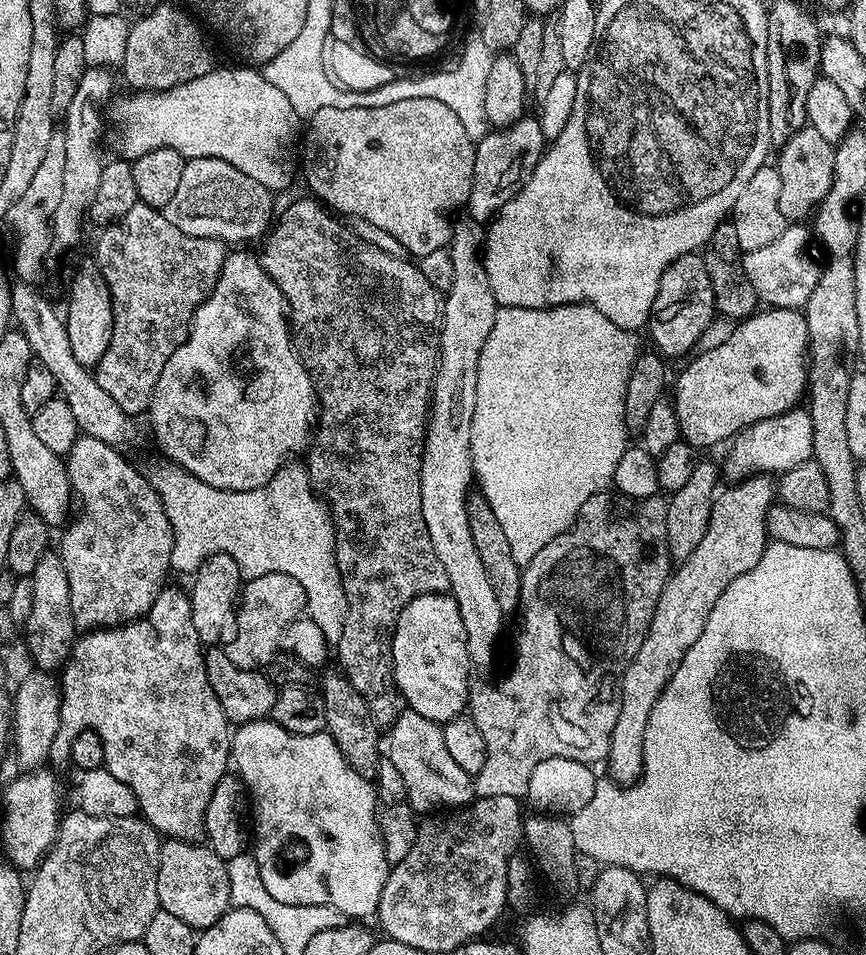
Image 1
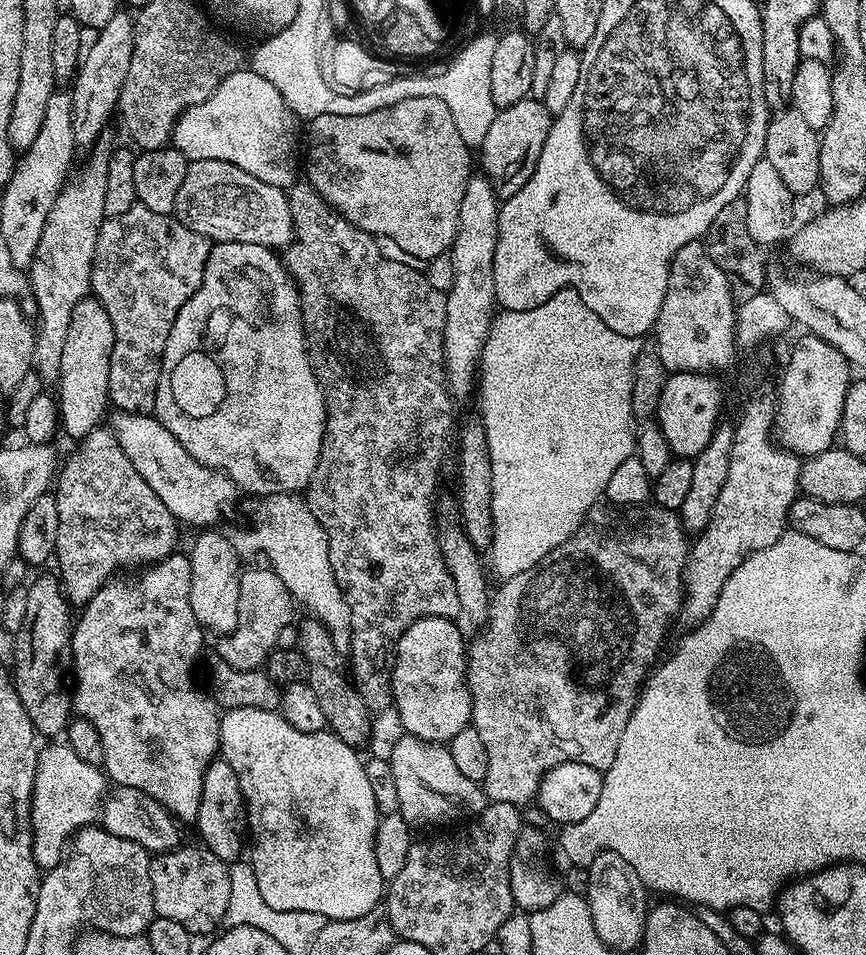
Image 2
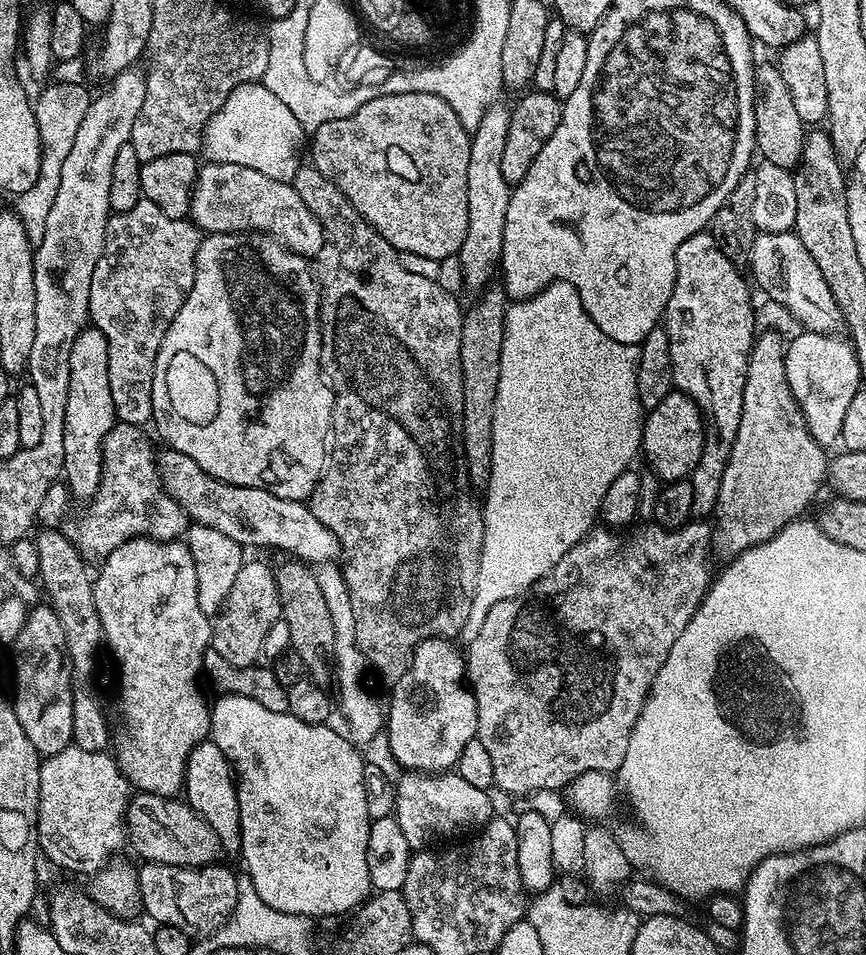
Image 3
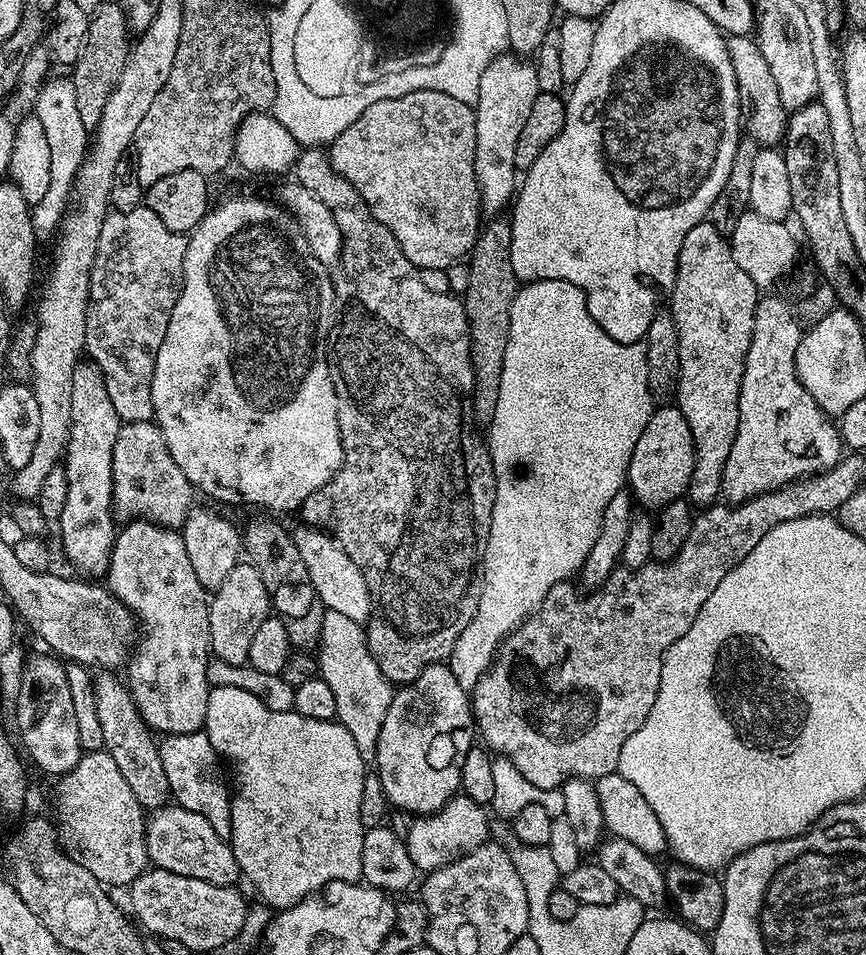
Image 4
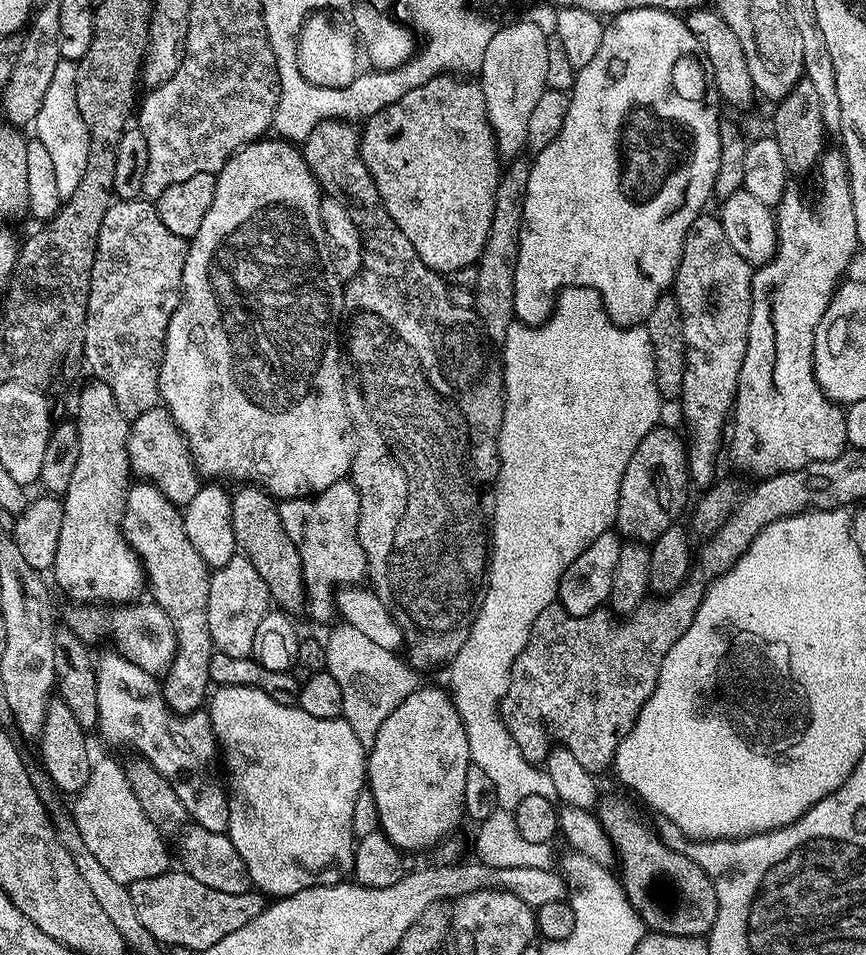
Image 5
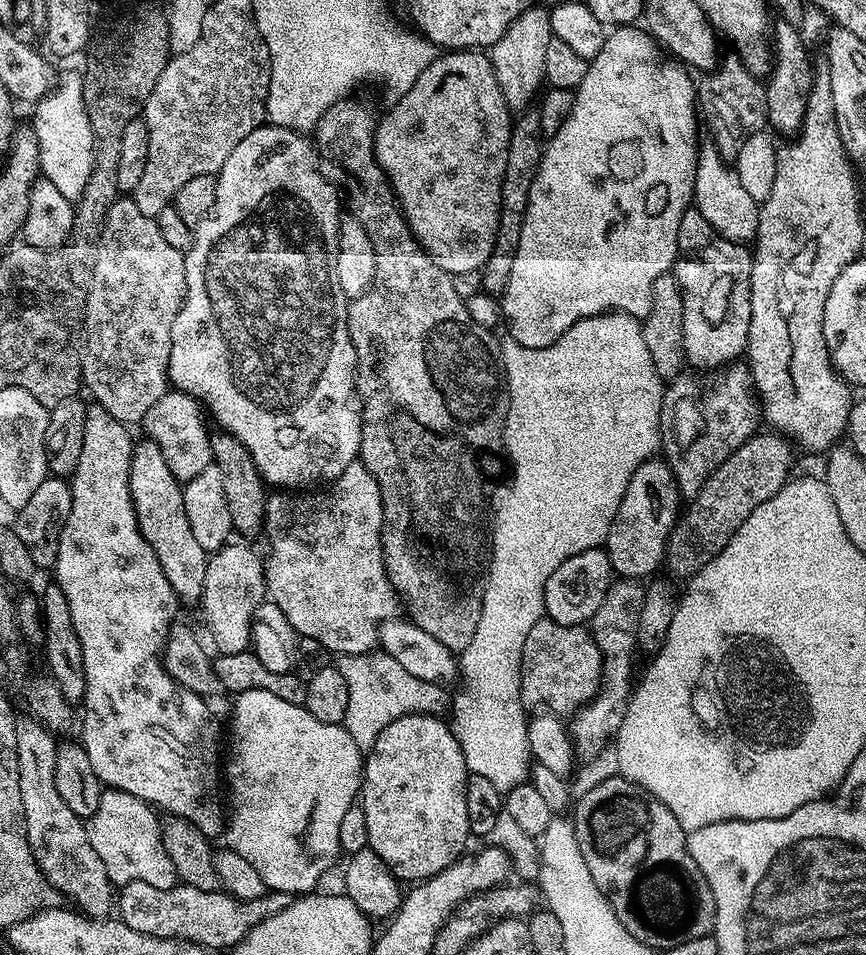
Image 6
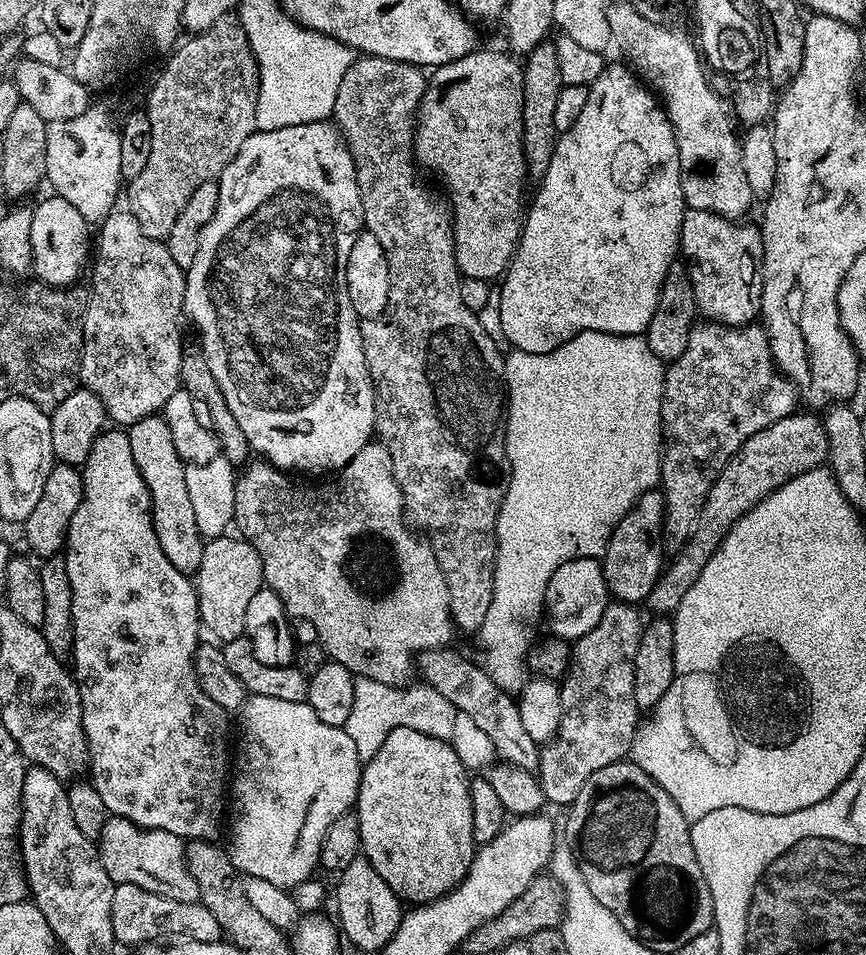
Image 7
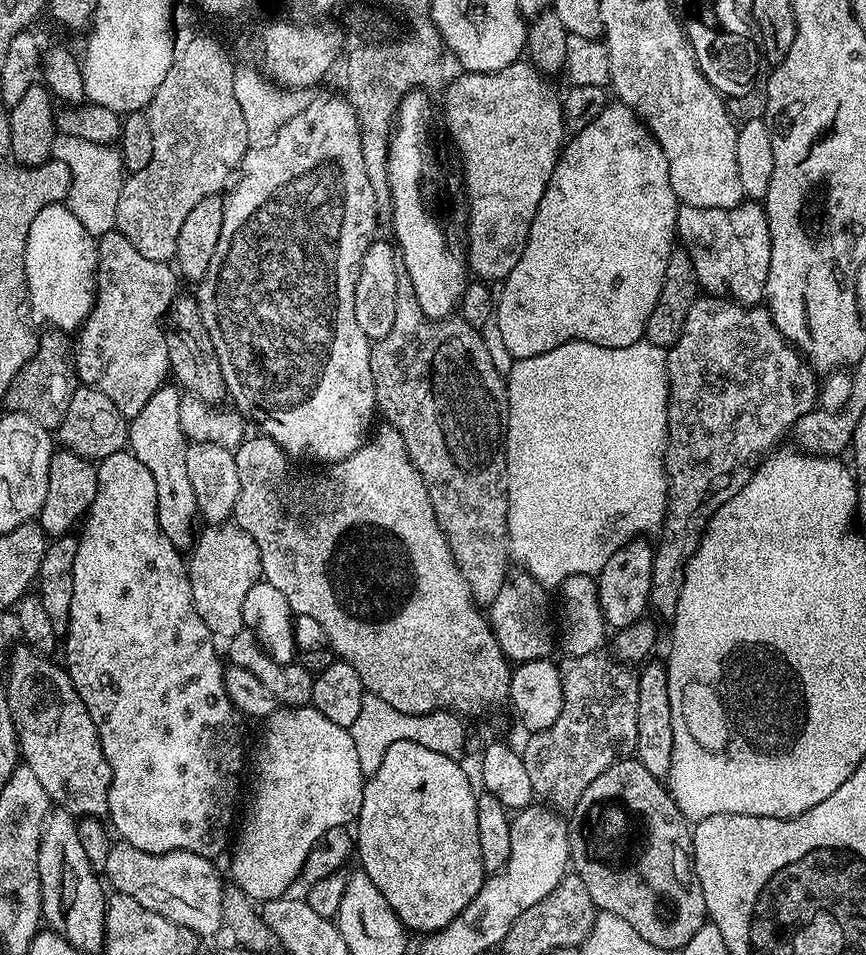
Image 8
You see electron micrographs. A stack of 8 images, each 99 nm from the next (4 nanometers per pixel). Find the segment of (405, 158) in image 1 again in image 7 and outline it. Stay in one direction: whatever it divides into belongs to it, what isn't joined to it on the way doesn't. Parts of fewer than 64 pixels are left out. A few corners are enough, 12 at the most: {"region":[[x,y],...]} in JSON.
{"region":[[483,48],[431,69],[414,160],[452,248],[496,282],[526,215],[524,69]]}

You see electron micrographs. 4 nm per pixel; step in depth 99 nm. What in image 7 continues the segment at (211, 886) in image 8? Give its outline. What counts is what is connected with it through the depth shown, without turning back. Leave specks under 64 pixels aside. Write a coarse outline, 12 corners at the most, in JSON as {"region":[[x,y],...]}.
{"region":[[109,815],[98,841],[113,884],[194,904],[181,837]]}

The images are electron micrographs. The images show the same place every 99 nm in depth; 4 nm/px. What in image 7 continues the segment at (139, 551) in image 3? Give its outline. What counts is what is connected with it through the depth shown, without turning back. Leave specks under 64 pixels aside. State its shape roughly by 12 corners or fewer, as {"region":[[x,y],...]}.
{"region":[[157,414],[127,433],[162,554],[202,566],[186,465]]}

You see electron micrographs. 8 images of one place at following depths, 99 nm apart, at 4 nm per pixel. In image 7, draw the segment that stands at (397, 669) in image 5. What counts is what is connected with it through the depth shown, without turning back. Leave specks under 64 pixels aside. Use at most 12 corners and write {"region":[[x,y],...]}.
{"region":[[365,676],[343,730],[358,758],[390,730],[451,741],[458,711],[425,682]]}

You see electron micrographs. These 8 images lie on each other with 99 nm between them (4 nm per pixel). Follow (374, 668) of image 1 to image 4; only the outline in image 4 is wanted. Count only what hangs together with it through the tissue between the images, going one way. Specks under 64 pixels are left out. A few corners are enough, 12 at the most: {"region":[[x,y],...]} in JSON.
{"region":[[328,160],[344,461],[306,498],[393,685],[478,610],[496,497],[463,303]]}

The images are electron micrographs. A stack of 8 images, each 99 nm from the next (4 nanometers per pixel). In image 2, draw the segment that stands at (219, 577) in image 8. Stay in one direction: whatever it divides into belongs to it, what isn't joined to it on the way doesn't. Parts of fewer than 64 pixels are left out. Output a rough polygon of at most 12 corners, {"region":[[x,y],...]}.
{"region":[[248,566],[238,622],[215,652],[257,670],[293,623],[292,591],[267,566]]}

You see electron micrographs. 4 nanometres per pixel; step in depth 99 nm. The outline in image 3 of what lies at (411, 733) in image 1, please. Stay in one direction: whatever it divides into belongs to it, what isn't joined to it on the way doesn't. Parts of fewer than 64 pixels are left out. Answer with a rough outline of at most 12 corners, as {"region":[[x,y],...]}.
{"region":[[408,770],[394,815],[427,849],[493,819],[489,793],[455,770]]}

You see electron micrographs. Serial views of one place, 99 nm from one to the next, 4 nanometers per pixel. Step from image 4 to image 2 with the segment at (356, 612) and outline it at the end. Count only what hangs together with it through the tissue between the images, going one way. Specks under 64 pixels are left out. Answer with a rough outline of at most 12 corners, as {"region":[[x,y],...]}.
{"region":[[155,415],[108,427],[179,523],[208,528],[240,495]]}

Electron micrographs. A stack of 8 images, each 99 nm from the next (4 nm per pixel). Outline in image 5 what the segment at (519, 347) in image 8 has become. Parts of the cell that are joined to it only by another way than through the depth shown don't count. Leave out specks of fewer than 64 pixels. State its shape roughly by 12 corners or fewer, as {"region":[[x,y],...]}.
{"region":[[630,9],[530,164],[514,316],[640,326],[718,177],[683,15]]}

